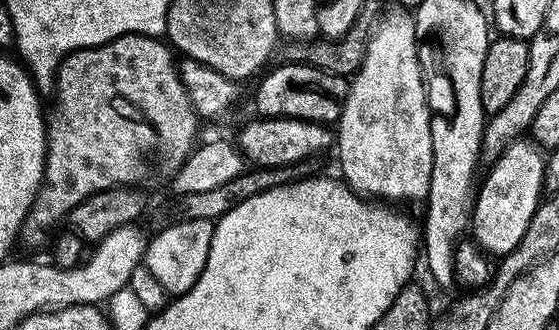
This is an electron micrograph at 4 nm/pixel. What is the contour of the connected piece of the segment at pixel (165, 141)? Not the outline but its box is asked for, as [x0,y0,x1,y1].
[21,34,201,246]

